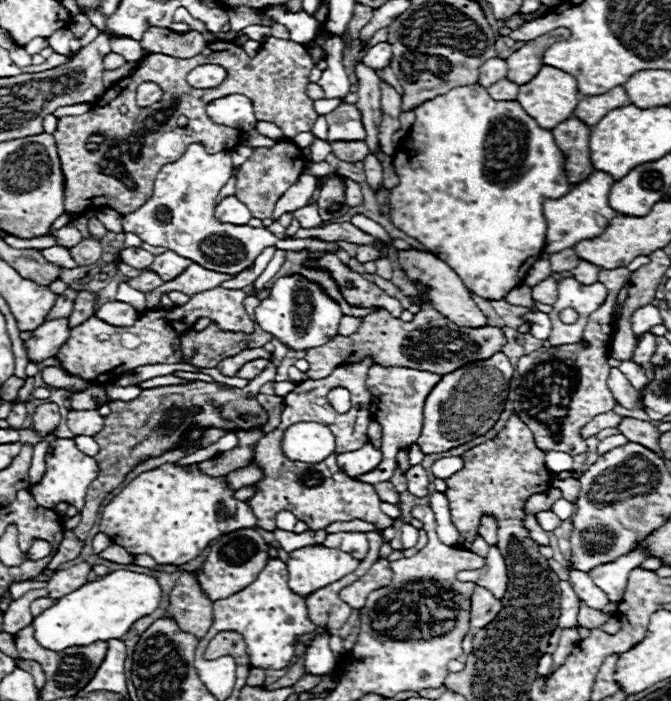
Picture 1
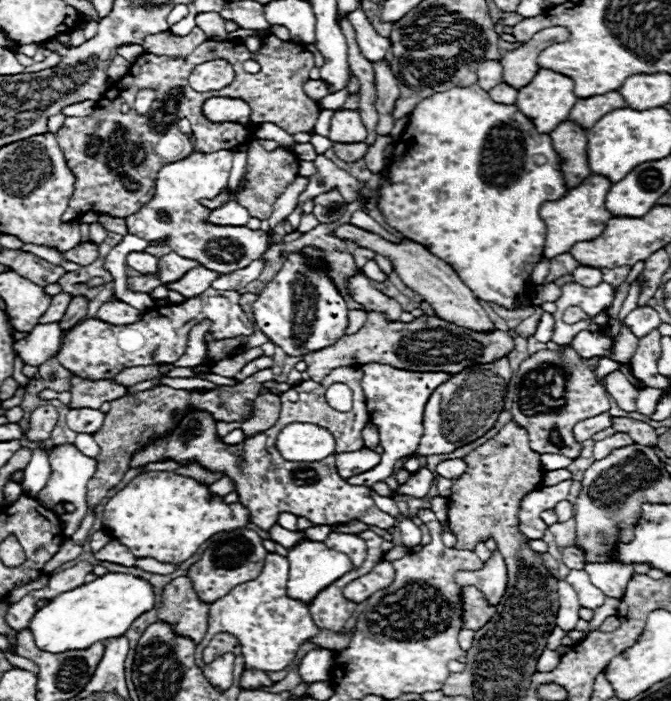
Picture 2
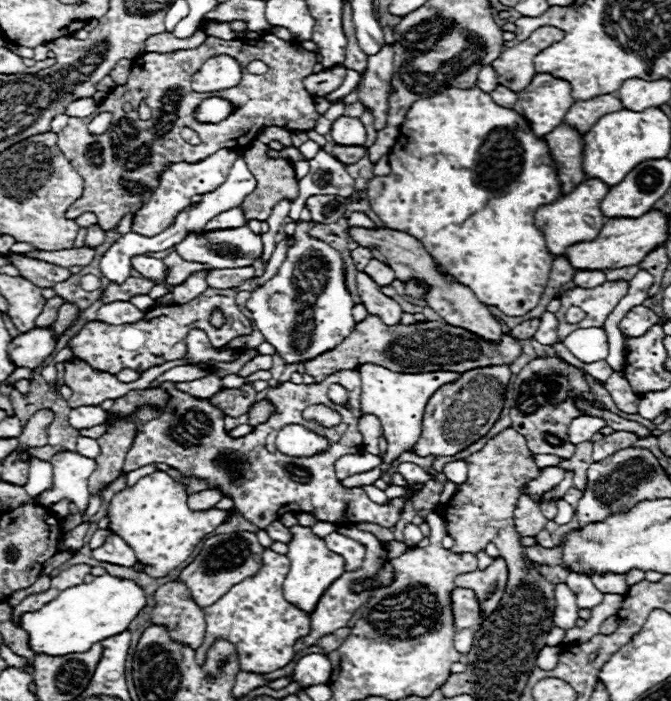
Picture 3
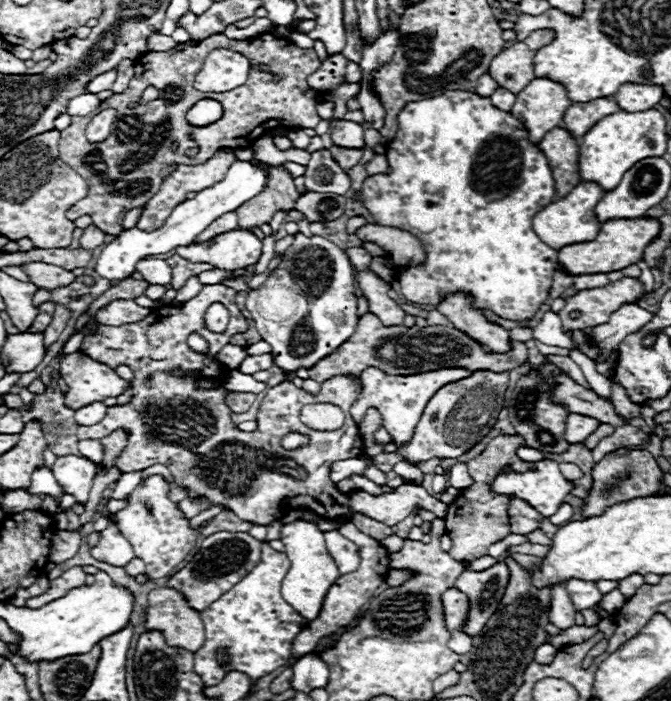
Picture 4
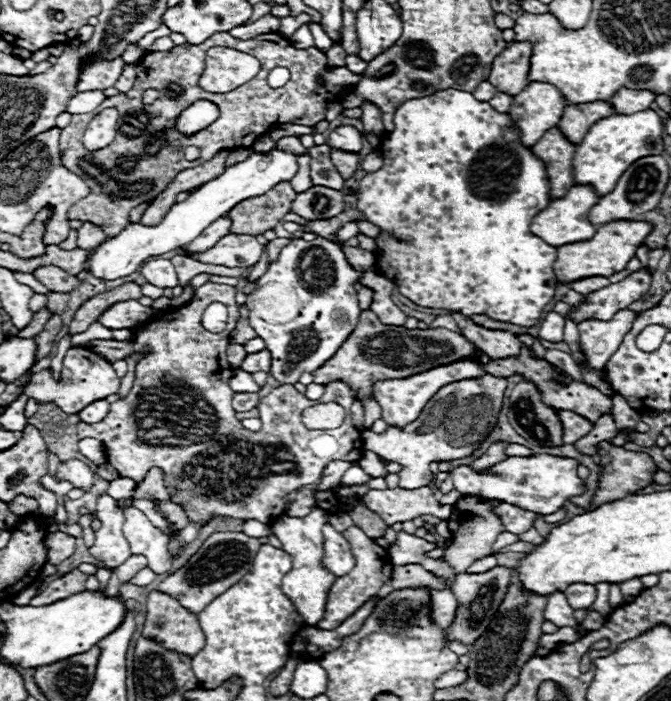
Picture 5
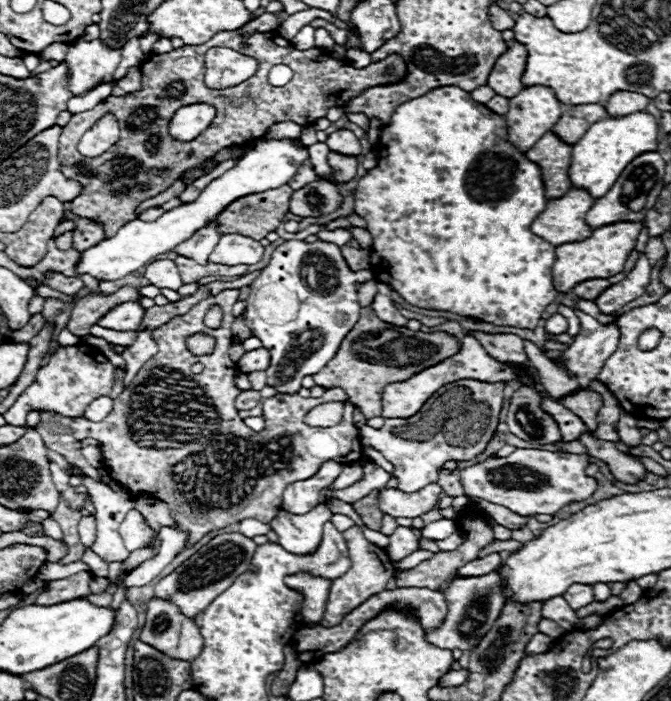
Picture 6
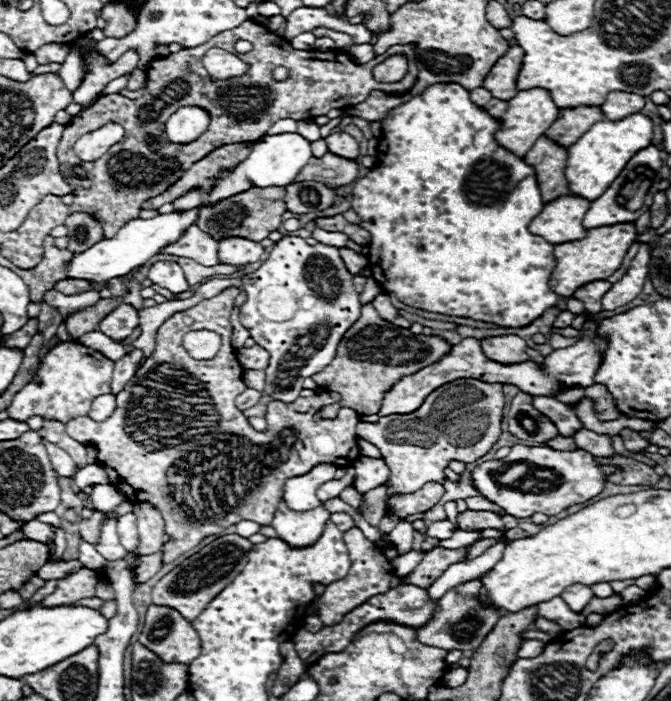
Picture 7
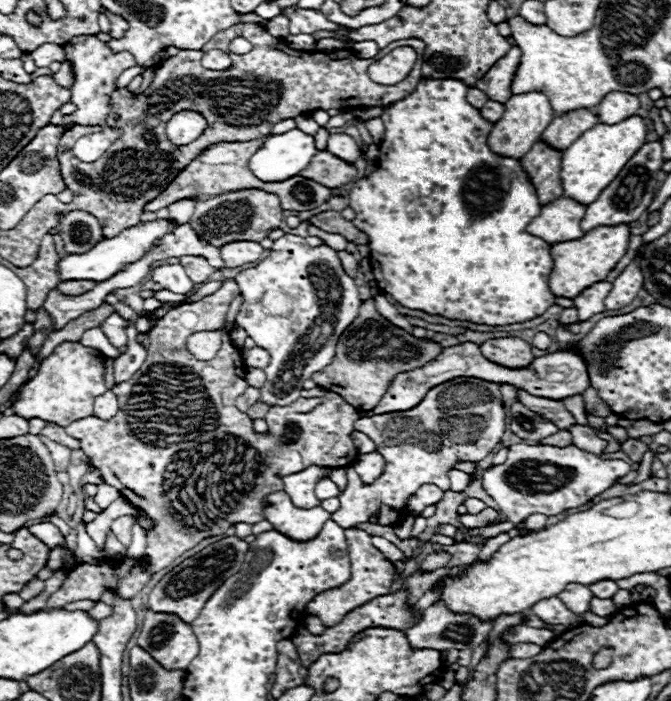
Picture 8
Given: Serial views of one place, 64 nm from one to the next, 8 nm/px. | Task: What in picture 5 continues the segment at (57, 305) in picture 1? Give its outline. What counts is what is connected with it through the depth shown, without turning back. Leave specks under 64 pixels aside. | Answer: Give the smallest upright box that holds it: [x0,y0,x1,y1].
[16,308,50,338]

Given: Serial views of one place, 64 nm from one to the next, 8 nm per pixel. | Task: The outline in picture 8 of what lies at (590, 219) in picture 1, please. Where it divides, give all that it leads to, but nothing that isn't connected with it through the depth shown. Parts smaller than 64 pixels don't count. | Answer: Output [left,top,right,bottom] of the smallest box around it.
[528,198,586,244]

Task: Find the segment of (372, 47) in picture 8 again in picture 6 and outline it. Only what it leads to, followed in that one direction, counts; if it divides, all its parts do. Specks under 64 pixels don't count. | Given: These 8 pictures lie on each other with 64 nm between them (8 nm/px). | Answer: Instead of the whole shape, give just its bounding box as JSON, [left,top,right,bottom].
[346,48,370,68]

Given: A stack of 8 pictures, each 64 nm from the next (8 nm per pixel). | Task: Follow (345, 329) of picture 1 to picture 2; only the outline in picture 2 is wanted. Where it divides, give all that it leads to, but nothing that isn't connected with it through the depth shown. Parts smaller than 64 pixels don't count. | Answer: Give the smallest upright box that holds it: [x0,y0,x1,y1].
[346,310,368,334]

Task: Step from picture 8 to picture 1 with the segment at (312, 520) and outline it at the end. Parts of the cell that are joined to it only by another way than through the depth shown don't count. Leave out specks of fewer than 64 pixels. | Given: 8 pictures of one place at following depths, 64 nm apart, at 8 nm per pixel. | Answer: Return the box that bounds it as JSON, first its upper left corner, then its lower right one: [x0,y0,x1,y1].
[288,546,360,598]

